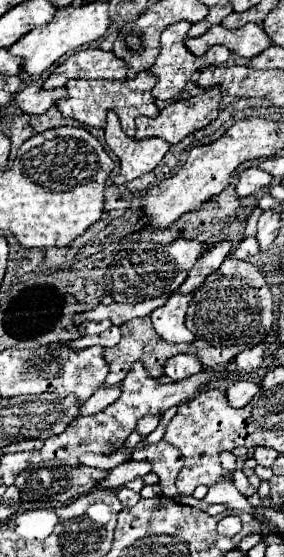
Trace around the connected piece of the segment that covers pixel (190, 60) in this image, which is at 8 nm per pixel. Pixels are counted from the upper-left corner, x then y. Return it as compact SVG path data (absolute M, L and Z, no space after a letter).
M181 20L181 22L177 22L177 24L167 26L167 28L163 30L163 34L161 34L161 52L159 52L155 64L153 64L151 70L149 70L153 76L157 76L157 84L155 84L155 88L153 88L153 96L155 96L157 100L171 100L171 98L175 98L175 96L185 88L185 84L189 82L189 78L191 78L197 70L201 70L201 68L205 68L205 66L209 66L209 64L223 64L223 62L227 62L229 56L231 56L231 50L225 48L225 46L211 46L203 56L191 54L191 52L187 50L185 42L183 42L185 32L189 30L189 26L191 26L189 22Z

